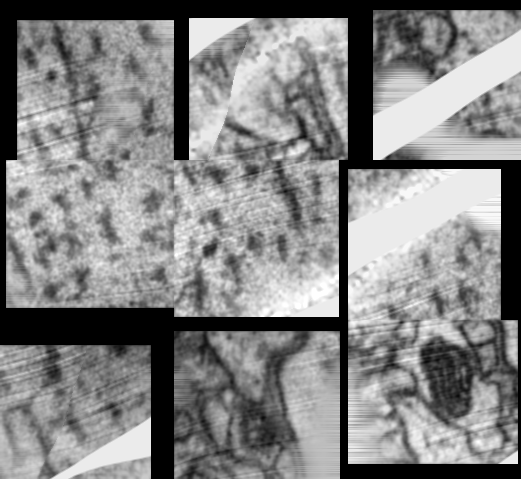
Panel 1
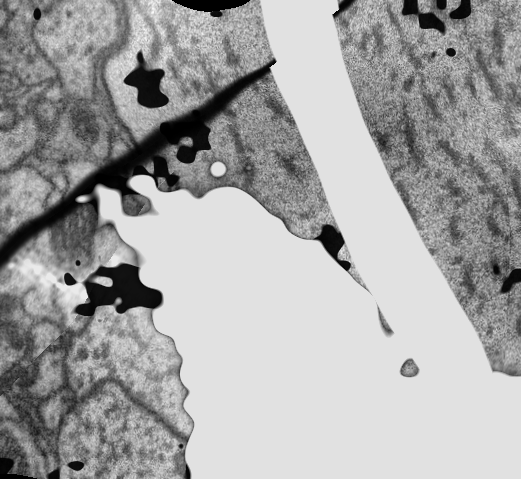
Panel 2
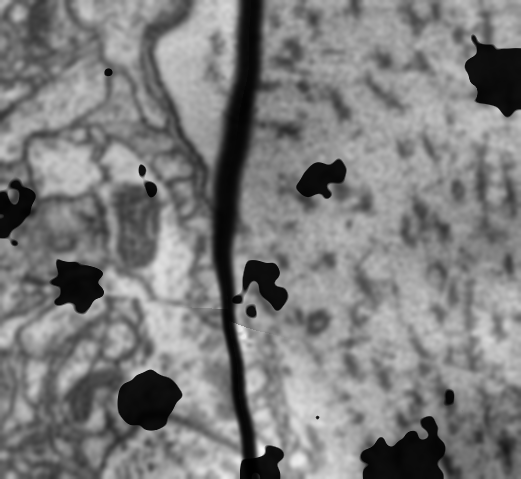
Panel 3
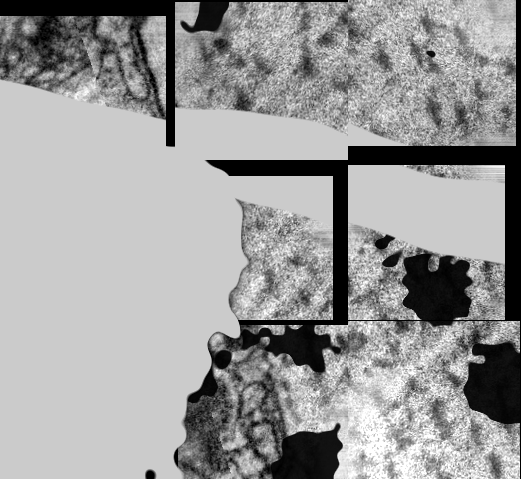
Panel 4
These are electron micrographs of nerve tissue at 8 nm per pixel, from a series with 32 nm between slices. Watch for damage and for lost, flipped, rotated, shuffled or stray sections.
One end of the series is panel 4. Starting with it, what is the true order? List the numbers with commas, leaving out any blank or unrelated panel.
4, 3, 2, 1

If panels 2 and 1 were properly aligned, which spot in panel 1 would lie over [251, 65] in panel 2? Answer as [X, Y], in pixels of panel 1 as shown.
[120, 59]

